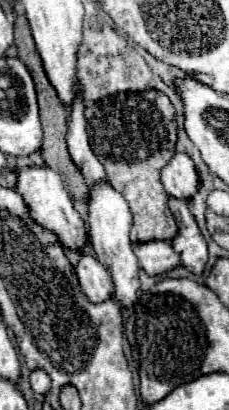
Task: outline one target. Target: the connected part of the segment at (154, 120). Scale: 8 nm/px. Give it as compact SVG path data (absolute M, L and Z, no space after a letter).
M144 90L98 100L86 106L86 132L94 154L108 172L112 188L120 192L130 206L134 216L132 242L172 240L178 228L168 210L168 194L160 182L160 170L174 156L176 146L176 110L170 98L158 90Z

